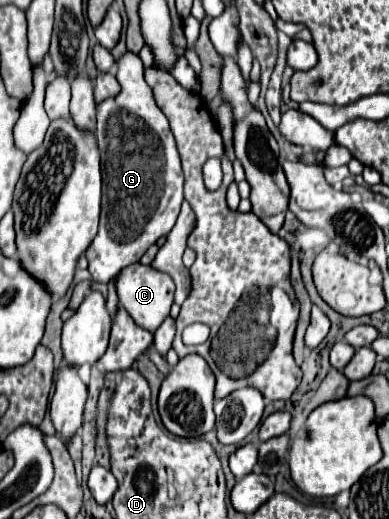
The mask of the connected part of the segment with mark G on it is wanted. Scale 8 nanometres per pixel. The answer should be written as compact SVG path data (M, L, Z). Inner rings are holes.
M126 52L118 58L116 80L122 86L120 94L96 106L96 142L102 160L102 214L98 236L86 250L92 280L104 284L122 268L138 262L152 244L172 230L184 200L184 176L176 142L166 116L152 98L150 86L144 82L144 64L138 54Z

